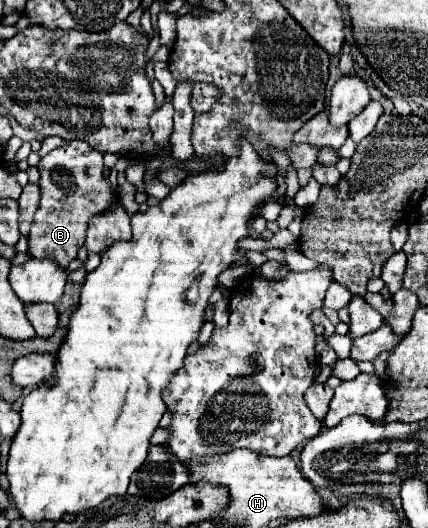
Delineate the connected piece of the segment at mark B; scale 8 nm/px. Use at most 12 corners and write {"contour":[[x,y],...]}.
{"contour":[[80,139],[38,163],[30,255],[62,267],[112,205],[102,153]]}

